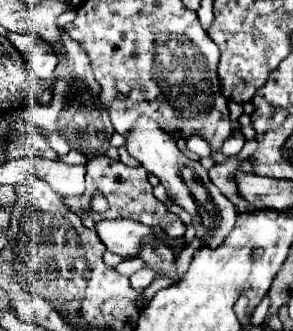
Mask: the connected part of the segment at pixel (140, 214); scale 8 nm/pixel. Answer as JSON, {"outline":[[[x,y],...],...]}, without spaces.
{"outline":[[[117,165],[111,177],[103,177],[103,193],[107,197],[109,209],[101,215],[101,219],[127,217],[127,219],[137,219],[137,221],[141,221],[141,223],[145,223],[149,227],[161,225],[165,229],[167,237],[173,237],[173,239],[179,239],[185,233],[183,221],[177,215],[169,213],[169,209],[165,207],[165,203],[161,203],[159,199],[153,197],[153,187],[149,185],[147,173],[141,167],[131,169],[127,165]]]}

